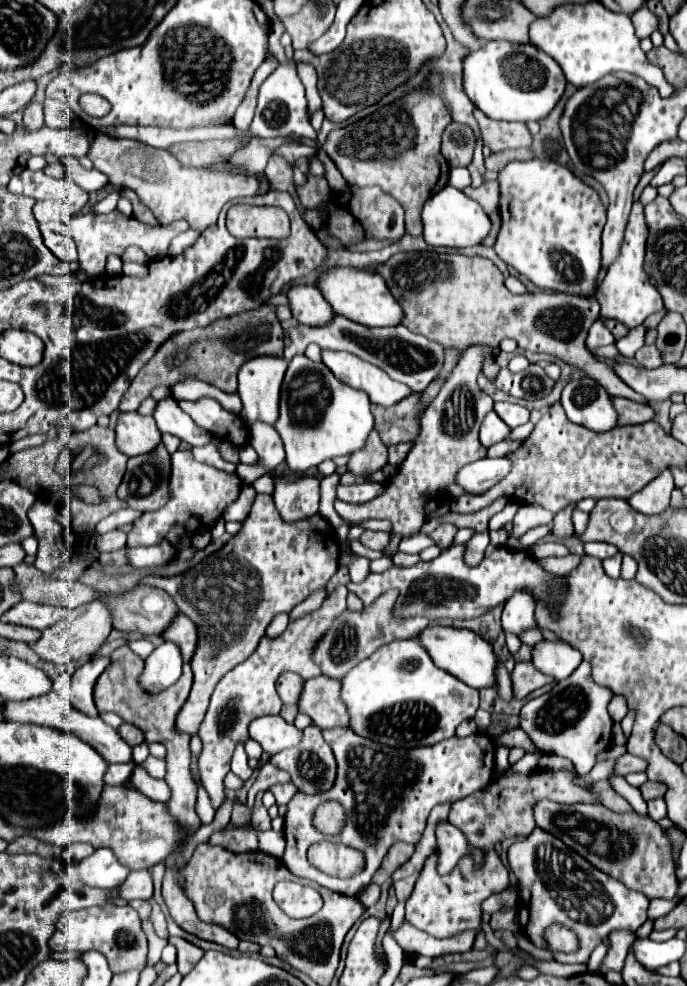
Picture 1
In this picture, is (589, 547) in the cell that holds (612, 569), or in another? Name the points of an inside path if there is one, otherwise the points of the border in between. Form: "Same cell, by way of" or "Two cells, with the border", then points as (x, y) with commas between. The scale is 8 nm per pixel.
Two cells, with the border (603, 561), (606, 558), (611, 558), (612, 556), (614, 556), (614, 554), (617, 554), (619, 551)

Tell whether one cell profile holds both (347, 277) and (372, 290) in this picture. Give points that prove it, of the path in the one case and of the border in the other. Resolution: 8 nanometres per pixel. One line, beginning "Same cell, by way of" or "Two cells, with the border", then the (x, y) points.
Same cell, by way of (370, 288)

